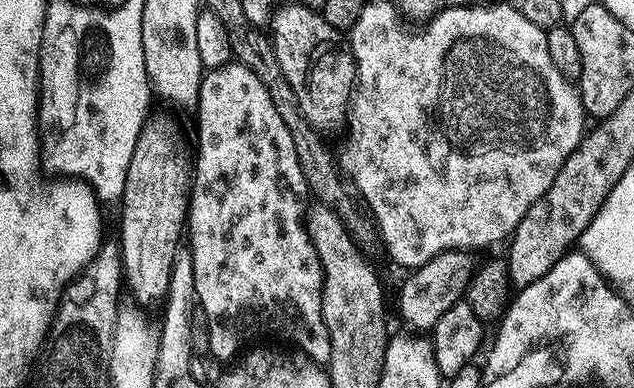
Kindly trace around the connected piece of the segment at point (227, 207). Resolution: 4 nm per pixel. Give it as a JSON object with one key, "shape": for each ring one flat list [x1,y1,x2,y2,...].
{"shape":[[235,61,216,71,208,71,201,79,194,118,196,118,196,176,192,175,190,179,186,239,192,248,194,257,194,289,198,307,199,310,200,307,204,310,204,319,208,322,209,353,216,359,233,358,232,360,235,360,245,349,259,344,256,343,259,339,281,339,284,343,293,343,297,347,293,348,297,352,303,353,312,362,326,365,330,361,332,350,330,349,330,333,326,329,326,321,322,317,324,270,320,268,318,255,308,236,305,204,300,204,300,195,307,196,309,189,302,169,298,165,298,153,294,153,294,141,290,141,290,129,286,129,282,117,278,117,278,109,274,109,274,101,270,101,270,95,266,93,266,87,258,81,258,77,254,77,254,73,250,73,250,69,246,69]]}

